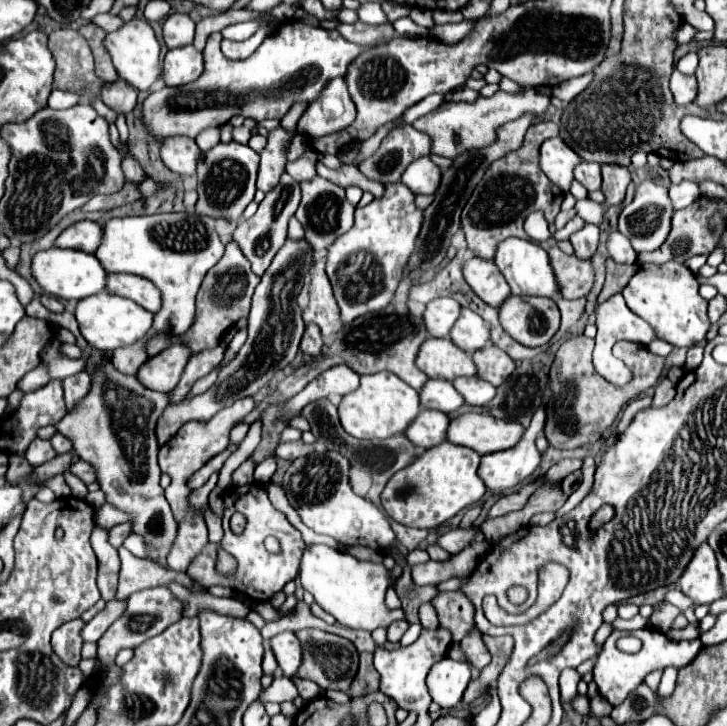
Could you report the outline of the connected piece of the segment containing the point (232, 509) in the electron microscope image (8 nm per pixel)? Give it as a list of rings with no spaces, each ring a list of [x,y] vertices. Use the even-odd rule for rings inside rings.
[[[252,483],[252,485],[244,485],[244,487],[230,487],[224,493],[224,515],[222,515],[222,527],[224,527],[224,539],[222,539],[222,549],[228,551],[234,559],[236,559],[236,571],[230,575],[218,573],[216,569],[216,545],[208,545],[188,567],[190,577],[194,577],[198,583],[212,587],[212,585],[226,585],[230,589],[234,589],[240,595],[246,595],[254,601],[268,601],[274,593],[282,591],[282,587],[292,581],[298,573],[298,565],[302,559],[302,553],[306,549],[306,543],[302,541],[302,535],[298,529],[294,529],[286,515],[282,511],[278,511],[270,499],[268,493],[262,485]],[[232,513],[244,513],[246,515],[246,529],[236,535],[230,531],[230,517]],[[268,535],[274,535],[280,543],[280,551],[278,553],[270,553],[264,547],[264,539]]]

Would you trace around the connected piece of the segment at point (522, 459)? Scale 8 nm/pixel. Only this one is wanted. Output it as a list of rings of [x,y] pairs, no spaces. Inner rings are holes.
[[[546,391],[546,397],[542,398],[542,405],[536,410],[534,419],[531,419],[530,427],[526,429],[524,437],[520,439],[520,443],[514,447],[514,449],[506,449],[506,451],[496,451],[496,453],[490,453],[490,455],[484,455],[482,457],[482,463],[478,467],[478,475],[480,479],[484,481],[484,485],[490,489],[490,491],[506,491],[506,489],[512,489],[516,487],[518,483],[526,481],[540,465],[540,453],[534,445],[534,439],[537,434],[544,430],[546,424],[546,399],[550,397],[550,391]]]

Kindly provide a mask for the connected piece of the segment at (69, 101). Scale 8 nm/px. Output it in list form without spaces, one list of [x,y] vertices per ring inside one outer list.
[[[54,89],[50,99],[48,99],[48,107],[52,109],[66,109],[66,107],[72,107],[80,101],[80,97],[76,93],[70,93],[70,91],[60,91],[60,89]]]

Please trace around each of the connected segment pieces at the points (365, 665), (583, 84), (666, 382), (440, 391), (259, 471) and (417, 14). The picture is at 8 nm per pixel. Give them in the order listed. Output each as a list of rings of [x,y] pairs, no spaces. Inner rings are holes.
[[[360,653],[358,675],[350,689],[350,695],[362,697],[362,695],[374,693],[378,689],[380,689],[380,675],[372,665],[372,653]]]
[[[588,73],[588,75],[582,75],[578,79],[570,79],[570,81],[564,81],[562,85],[556,85],[552,89],[552,93],[556,97],[560,97],[564,103],[570,103],[578,93],[582,93],[590,83],[594,81],[594,73]]]
[[[662,379],[660,385],[656,387],[654,391],[654,397],[652,397],[652,407],[662,407],[666,405],[668,401],[672,401],[676,395],[676,389],[674,389],[674,383],[670,379]]]
[[[430,379],[420,391],[420,403],[424,409],[436,409],[442,413],[454,413],[464,405],[464,397],[454,389],[452,383]]]
[[[268,457],[268,459],[264,459],[264,461],[256,467],[254,477],[256,477],[258,483],[268,483],[270,477],[274,475],[274,471],[276,471],[276,461],[274,461],[274,457]]]
[[[414,7],[414,9],[410,11],[410,19],[414,19],[416,25],[422,25],[422,27],[426,27],[426,29],[432,29],[432,27],[434,27],[432,11],[428,11],[428,9],[418,9],[418,7]]]

